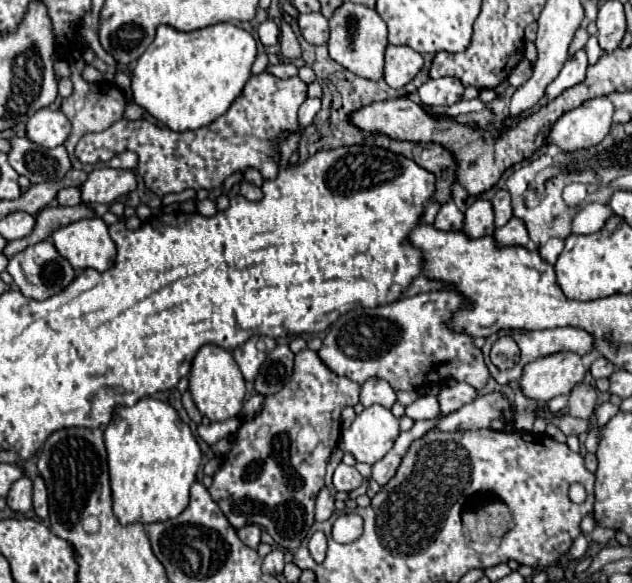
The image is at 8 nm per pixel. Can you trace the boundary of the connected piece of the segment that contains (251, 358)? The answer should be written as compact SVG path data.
M253 335L253 337L251 337L249 341L245 341L241 347L233 349L233 357L235 357L235 361L237 361L241 373L243 373L243 377L245 377L247 381L253 381L253 379L255 379L261 363L263 363L265 357L267 357L267 353L257 351L257 347L255 347L257 341L259 341L259 335Z

